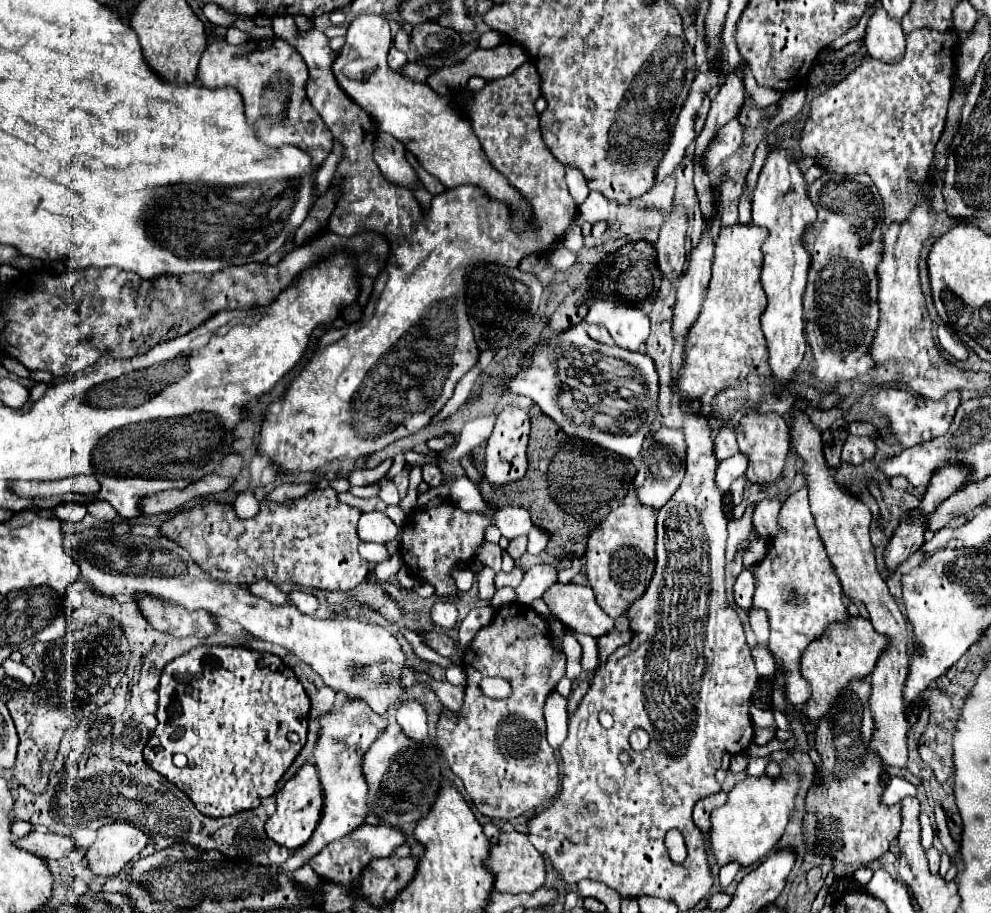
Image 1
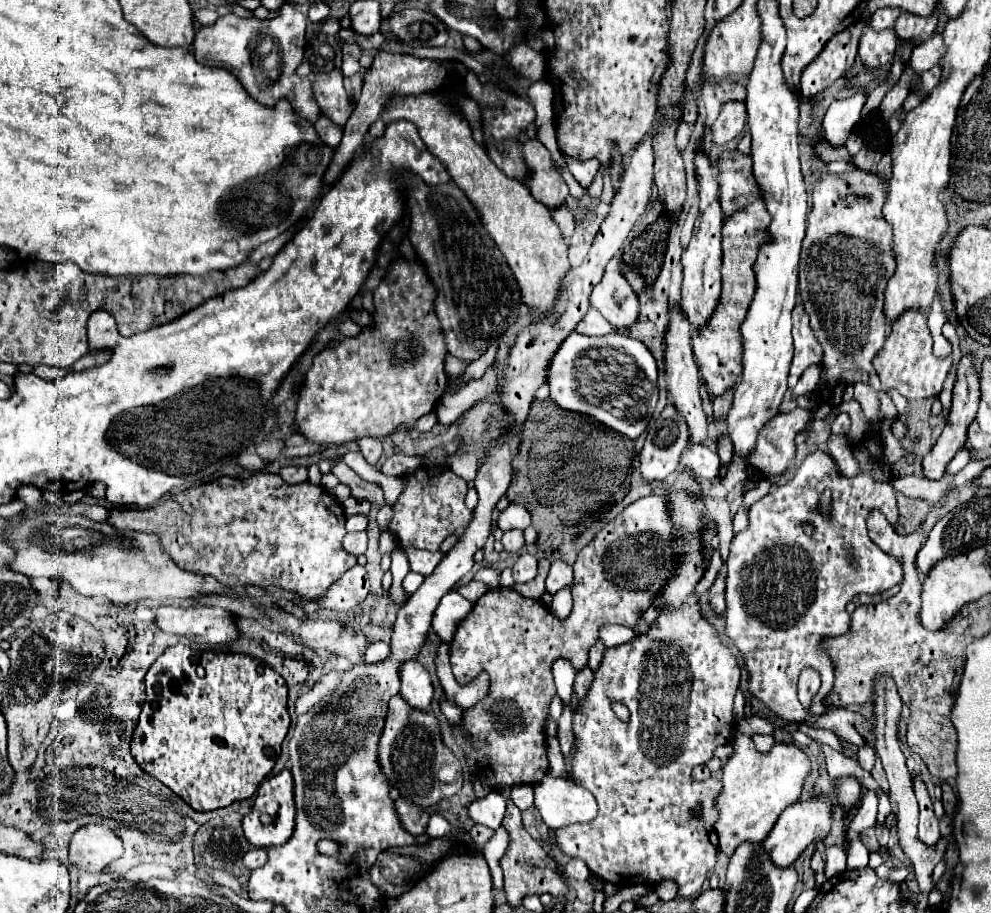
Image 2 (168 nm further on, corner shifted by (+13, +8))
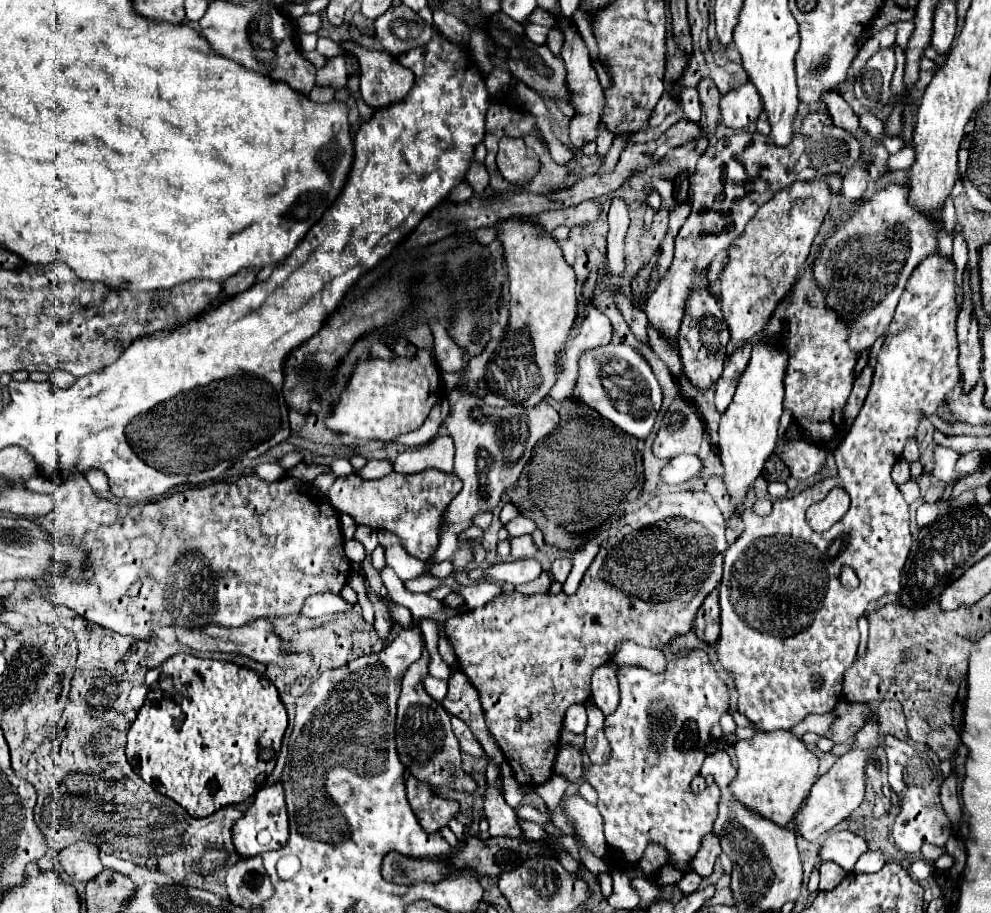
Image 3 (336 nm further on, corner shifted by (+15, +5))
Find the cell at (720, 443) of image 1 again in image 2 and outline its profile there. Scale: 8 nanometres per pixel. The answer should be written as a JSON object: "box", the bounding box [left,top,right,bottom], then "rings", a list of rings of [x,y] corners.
{"box":[714,390,734,422],"rings":[[[726,390],[722,396],[714,398],[714,416],[716,416],[716,422],[720,422],[726,416],[726,412],[730,410],[732,396],[734,396],[734,390]]]}

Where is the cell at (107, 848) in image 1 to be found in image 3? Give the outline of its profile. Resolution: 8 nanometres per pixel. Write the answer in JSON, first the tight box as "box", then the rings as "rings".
{"box":[60,841,104,883],"rings":[[[76,841],[60,851],[60,865],[74,879],[88,883],[104,869],[100,861],[100,849],[88,841]]]}

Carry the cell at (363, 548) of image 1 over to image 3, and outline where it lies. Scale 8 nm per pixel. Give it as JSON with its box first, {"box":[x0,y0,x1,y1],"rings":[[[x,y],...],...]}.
{"box":[344,539,366,563],"rings":[[[356,539],[346,541],[346,543],[344,543],[344,551],[346,551],[346,557],[348,557],[352,563],[362,563],[366,557],[364,547],[362,547]]]}

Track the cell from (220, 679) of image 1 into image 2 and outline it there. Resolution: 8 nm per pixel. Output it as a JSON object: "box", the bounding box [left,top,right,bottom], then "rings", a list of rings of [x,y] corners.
{"box":[132,644,290,812],"rings":[[[176,644],[146,674],[146,702],[134,728],[132,756],[144,772],[166,784],[198,812],[246,800],[258,790],[280,756],[280,744],[290,726],[286,696],[288,688],[282,676],[258,658],[242,654],[200,654],[200,660],[194,660],[190,646]]]}

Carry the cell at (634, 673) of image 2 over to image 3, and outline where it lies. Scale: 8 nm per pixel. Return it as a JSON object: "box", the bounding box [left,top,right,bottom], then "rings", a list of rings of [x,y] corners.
{"box":[584,649,730,875],"rings":[[[684,649],[684,651],[678,653],[678,657],[666,655],[666,659],[668,659],[668,671],[664,671],[660,675],[656,675],[654,671],[644,671],[644,667],[618,667],[616,677],[618,677],[618,685],[620,685],[620,705],[618,705],[616,713],[608,715],[604,719],[604,735],[606,735],[610,747],[612,747],[612,755],[602,765],[590,763],[590,767],[584,773],[584,781],[590,783],[596,789],[596,793],[598,793],[598,809],[600,809],[600,815],[604,817],[606,845],[608,845],[610,851],[616,853],[616,857],[620,859],[620,865],[622,865],[624,871],[628,867],[636,867],[642,861],[646,847],[650,843],[656,843],[656,845],[660,845],[660,847],[664,847],[668,851],[668,863],[674,869],[678,869],[678,871],[682,871],[686,875],[686,873],[692,873],[694,871],[692,869],[692,859],[694,859],[694,855],[700,849],[702,837],[712,831],[712,823],[716,821],[716,811],[718,811],[720,797],[722,797],[720,787],[716,787],[716,785],[708,785],[708,789],[704,789],[702,793],[694,793],[692,787],[690,787],[690,781],[700,773],[700,767],[702,767],[702,763],[706,759],[706,745],[710,743],[710,729],[730,709],[730,691],[728,691],[726,683],[722,681],[722,677],[716,673],[716,669],[714,669],[714,665],[712,665],[712,661],[710,661],[710,657],[708,657],[706,651],[702,651],[702,649]]]}

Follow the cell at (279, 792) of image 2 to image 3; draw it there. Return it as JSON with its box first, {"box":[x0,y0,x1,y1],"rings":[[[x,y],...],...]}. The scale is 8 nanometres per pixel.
{"box":[232,783,288,857],"rings":[[[282,783],[264,785],[256,791],[252,807],[248,807],[244,817],[234,823],[232,839],[234,839],[236,851],[246,857],[252,857],[252,855],[258,855],[264,851],[276,851],[286,845],[286,841],[288,841],[288,813],[286,813]]]}

